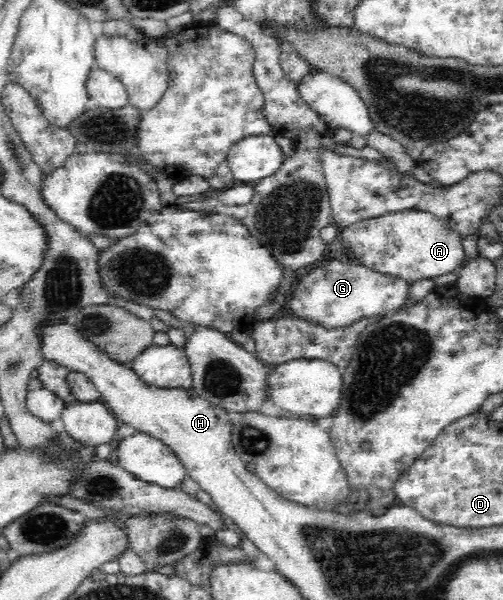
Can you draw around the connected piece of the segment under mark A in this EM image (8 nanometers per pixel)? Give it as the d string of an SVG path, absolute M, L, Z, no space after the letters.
M406 210L392 214L386 213L372 219L362 219L358 223L351 223L348 227L339 230L344 241L343 244L347 244L361 261L356 263L362 263L374 271L400 278L410 285L422 282L423 279L434 279L440 275L452 273L456 267L462 265L465 259L462 246L463 236L427 211Z

